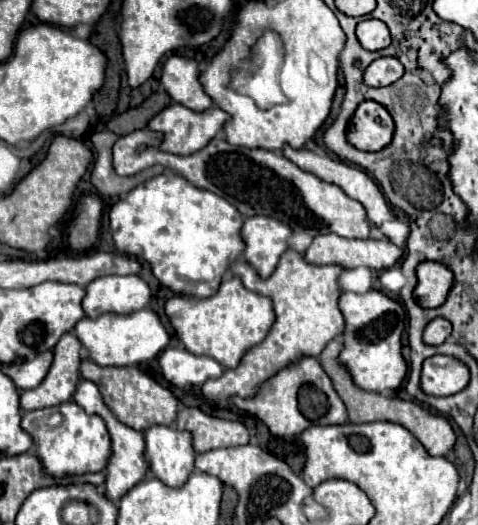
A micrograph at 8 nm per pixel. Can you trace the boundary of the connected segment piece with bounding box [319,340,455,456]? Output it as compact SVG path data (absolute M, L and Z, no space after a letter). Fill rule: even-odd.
M333 340L325 346L325 350L321 352L319 356L319 362L323 366L323 370L329 374L329 378L333 380L333 386L337 390L337 394L341 396L341 400L347 404L349 408L349 420L355 422L355 424L361 424L361 422L375 422L375 420L389 420L389 422L395 422L395 424L401 424L405 426L409 432L413 432L413 436L429 450L431 456L443 456L447 450L453 448L455 444L455 432L451 428L451 422L441 416L441 414L431 414L427 408L415 404L415 402L409 402L409 400L401 400L401 398L385 398L377 392L367 392L367 390L361 390L353 378L349 378L349 370L345 370L345 366L341 366L341 362L337 362L337 354L341 352L341 342L339 340Z

